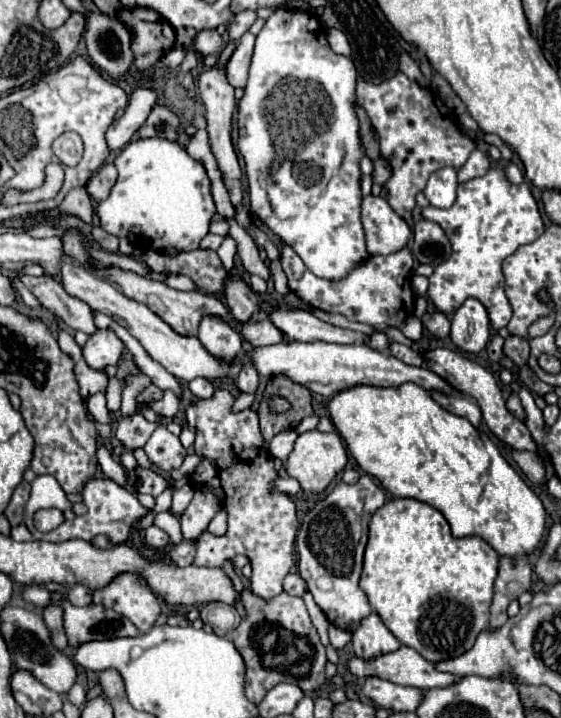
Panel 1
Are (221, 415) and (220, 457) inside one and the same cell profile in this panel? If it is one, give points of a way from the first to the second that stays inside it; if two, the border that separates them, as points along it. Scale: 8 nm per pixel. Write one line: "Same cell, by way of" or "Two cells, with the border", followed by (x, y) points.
Same cell, by way of (203, 415), (213, 442), (227, 449)

